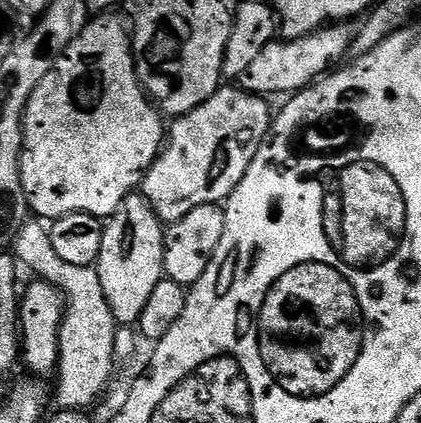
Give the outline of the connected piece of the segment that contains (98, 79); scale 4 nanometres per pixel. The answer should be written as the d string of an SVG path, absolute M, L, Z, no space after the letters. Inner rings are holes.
M94 16L87 21L86 26L72 40L72 44L68 44L65 52L58 57L52 72L48 72L48 76L44 76L44 80L40 80L40 84L34 89L26 105L26 113L22 120L20 176L22 177L22 187L26 193L27 207L39 219L53 220L69 214L91 214L93 218L109 220L121 208L123 200L141 187L143 174L150 169L150 165L158 159L158 155L164 149L164 126L162 130L164 118L158 107L148 97L146 91L142 89L141 82L138 81L138 71L134 68L131 31L127 29L124 22L124 27L122 27L120 19L110 17L114 16Z

